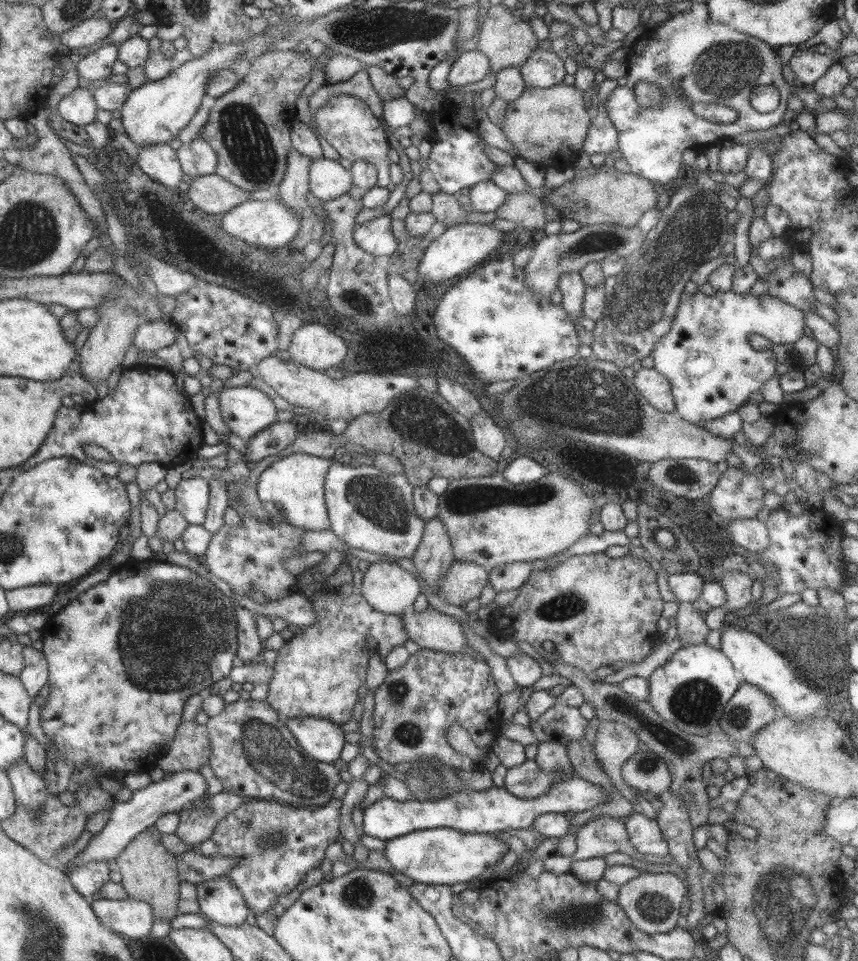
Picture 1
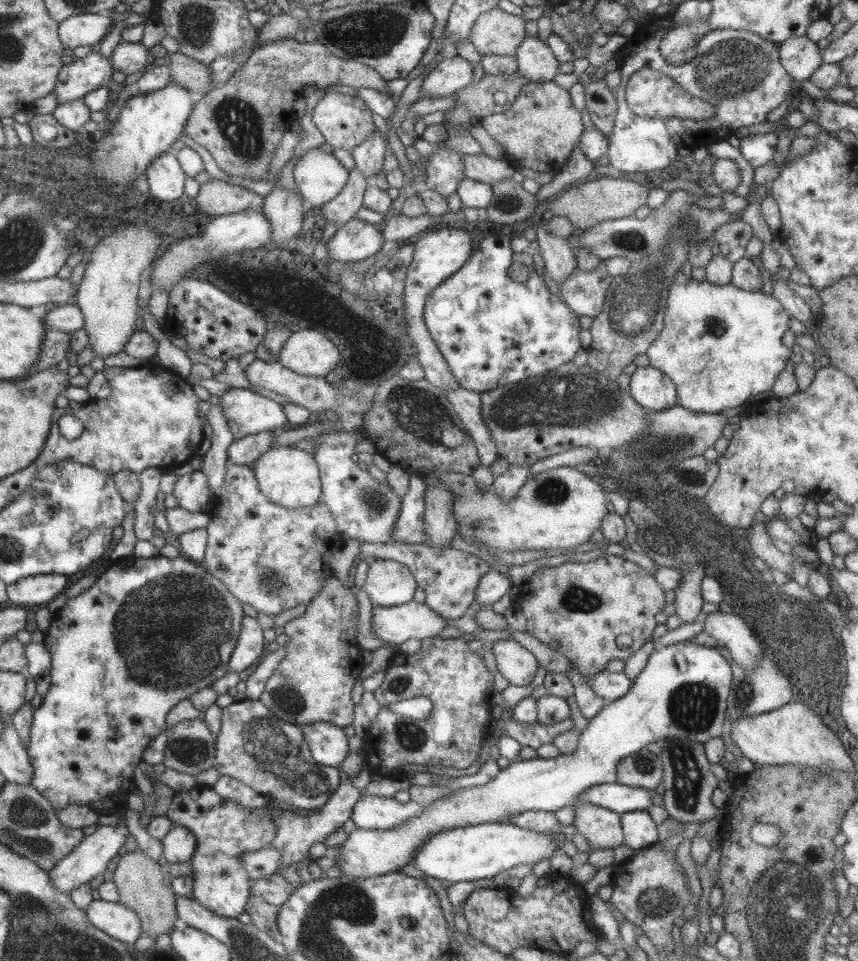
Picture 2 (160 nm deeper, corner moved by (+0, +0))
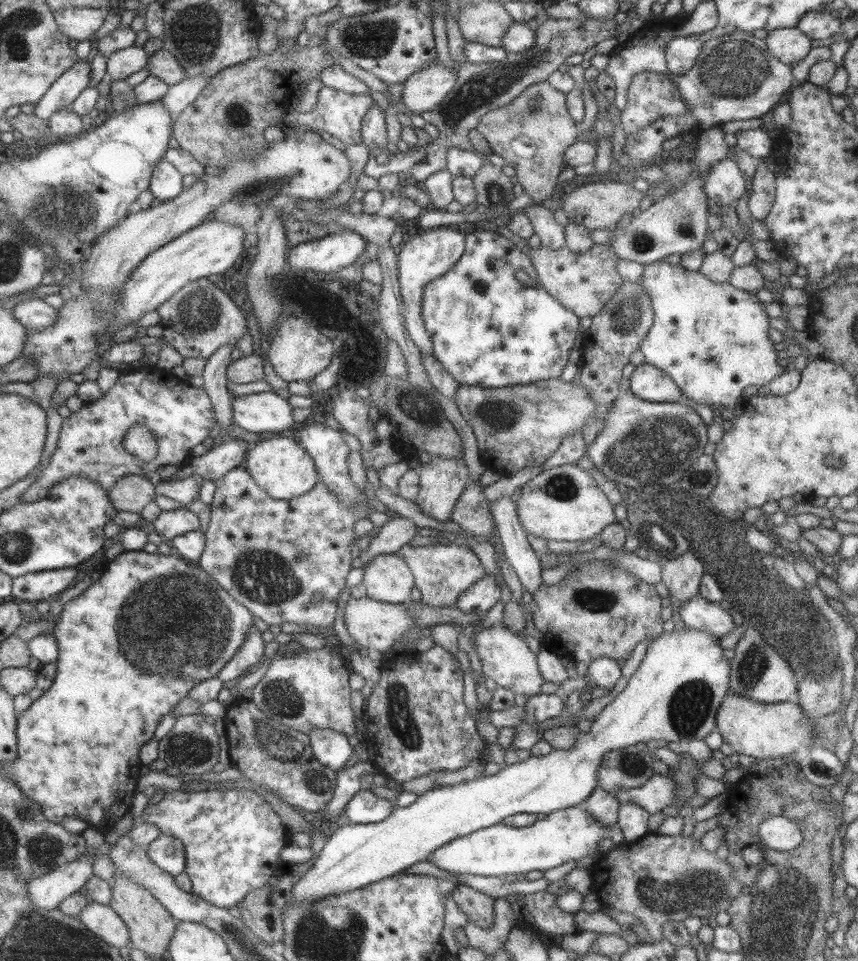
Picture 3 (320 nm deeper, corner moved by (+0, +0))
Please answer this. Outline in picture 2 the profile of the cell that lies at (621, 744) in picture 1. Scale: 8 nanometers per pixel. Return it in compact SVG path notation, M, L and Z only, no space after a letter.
M680 641L670 645L658 645L647 657L646 662L644 663L644 668L631 681L627 692L625 692L622 697L616 698L610 703L605 702L601 707L601 710L599 710L599 712L597 712L593 718L590 718L586 727L580 731L576 749L571 754L559 753L553 758L536 757L529 760L523 760L519 758L517 762L512 762L509 764L509 766L501 768L497 776L495 776L491 782L487 782L487 784L483 784L483 786L473 786L473 788L454 789L451 794L447 794L447 796L443 796L443 798L439 798L432 804L427 805L427 808L425 808L425 810L423 810L419 816L409 816L409 818L407 818L407 822L401 823L401 826L397 826L397 828L391 828L391 830L363 830L355 828L355 830L347 834L345 842L341 844L341 850L339 850L339 854L337 854L337 856L334 858L334 865L324 873L324 876L329 877L342 875L343 877L352 876L353 878L371 878L372 876L377 876L378 874L387 874L389 872L399 871L402 866L411 864L412 858L415 857L415 853L417 853L419 847L421 847L421 845L423 845L423 843L429 839L429 835L435 835L435 833L453 830L455 828L461 829L463 827L475 826L475 824L498 822L505 819L505 817L511 817L511 815L520 814L521 812L527 810L554 813L560 808L565 808L567 806L573 805L573 803L575 803L575 799L577 799L579 795L585 793L585 790L591 789L591 787L595 787L595 785L602 783L617 783L617 777L615 777L615 766L617 766L617 762L621 762L621 759L625 758L625 756L633 755L640 748L643 748L646 744L649 744L649 742L657 743L658 740L663 740L664 738L677 737L687 738L689 740L694 740L695 742L704 743L706 740L709 740L709 738L720 736L722 734L721 728L723 728L723 720L728 718L728 712L726 711L726 698L728 695L728 690L730 689L731 677L730 664L727 663L727 660L721 657L721 654L719 654L716 648L702 646L695 643L688 643L686 641Z

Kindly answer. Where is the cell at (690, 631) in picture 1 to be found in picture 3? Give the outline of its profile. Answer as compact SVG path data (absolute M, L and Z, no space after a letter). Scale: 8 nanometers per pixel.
M691 552L680 554L661 562L660 565L661 583L668 588L668 594L678 600L680 604L698 592L705 570Z

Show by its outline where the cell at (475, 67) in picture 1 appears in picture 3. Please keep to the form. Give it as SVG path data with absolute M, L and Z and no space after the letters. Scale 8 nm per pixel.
M439 62L410 74L402 83L400 102L406 112L420 114L435 108L454 86L456 67L447 69Z

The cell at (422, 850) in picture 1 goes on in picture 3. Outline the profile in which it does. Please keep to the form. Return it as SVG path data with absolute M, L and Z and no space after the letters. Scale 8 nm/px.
M571 806L555 810L523 828L499 822L485 829L475 830L447 842L433 851L427 860L451 874L457 872L503 877L505 874L525 874L531 870L544 871L563 862L597 855L597 843L605 838L618 845L625 843L617 824L607 828L601 822L595 822L595 818L591 818L591 814L581 810L580 806Z

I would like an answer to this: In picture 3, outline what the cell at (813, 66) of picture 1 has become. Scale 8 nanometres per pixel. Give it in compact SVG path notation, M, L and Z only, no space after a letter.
M796 26L767 31L764 41L767 50L789 66L803 58L811 48L811 39Z

